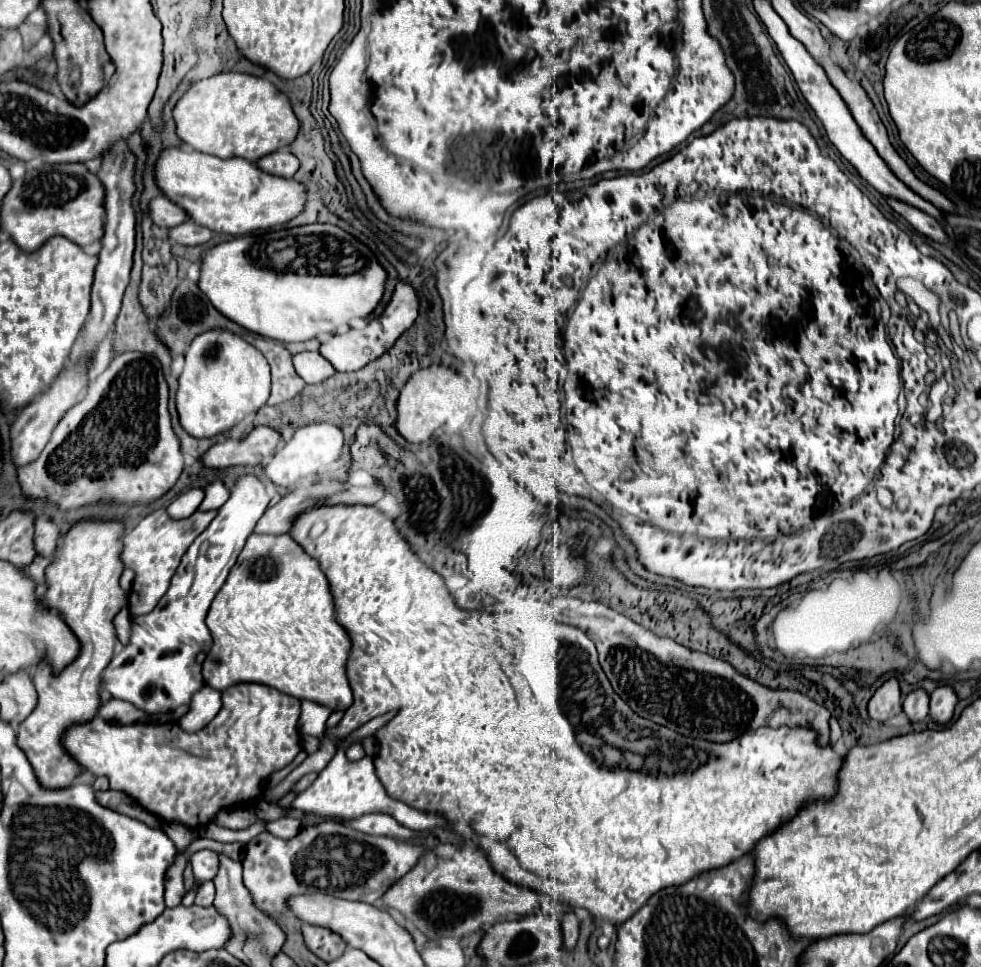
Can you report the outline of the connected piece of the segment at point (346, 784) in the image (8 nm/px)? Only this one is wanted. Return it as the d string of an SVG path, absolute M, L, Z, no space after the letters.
M389 712L384 716L372 719L370 722L360 726L350 736L342 738L338 742L338 750L334 754L334 758L328 762L328 766L318 774L318 778L314 780L312 786L308 786L308 790L300 792L294 802L292 808L296 810L306 810L312 814L320 814L320 816L340 816L340 818L360 818L364 814L388 814L392 816L396 822L400 822L402 826L410 828L410 830L432 830L438 826L444 826L444 820L436 814L426 814L420 810L414 810L410 806L406 806L404 802L398 802L394 798L390 798L382 786L382 782L378 780L376 772L374 772L374 764L372 758L362 758L358 762L348 762L346 758L346 748L350 748L354 742L363 740L366 737L373 736L382 726L389 722L396 712Z

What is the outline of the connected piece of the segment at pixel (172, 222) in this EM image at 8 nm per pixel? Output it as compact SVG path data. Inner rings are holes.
M158 196L154 200L150 200L148 204L148 212L150 212L150 218L156 226L160 228L172 228L172 226L178 226L182 220L186 220L186 214L182 208L174 206L168 198L164 196Z

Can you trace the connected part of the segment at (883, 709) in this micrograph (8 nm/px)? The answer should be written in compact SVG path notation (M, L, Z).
M888 680L884 682L872 700L868 702L868 716L870 720L876 722L886 722L888 718L896 716L902 712L902 700L900 700L900 686L898 680Z

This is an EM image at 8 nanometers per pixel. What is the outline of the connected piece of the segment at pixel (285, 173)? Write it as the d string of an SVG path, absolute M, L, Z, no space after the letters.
M276 150L274 154L260 158L256 166L264 170L266 174L280 176L280 178L292 178L294 172L298 170L298 158L288 150Z

